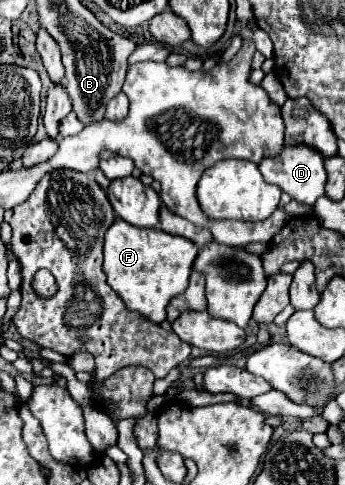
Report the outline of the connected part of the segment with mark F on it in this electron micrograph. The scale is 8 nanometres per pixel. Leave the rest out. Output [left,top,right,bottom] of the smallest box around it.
[102,218,198,324]

